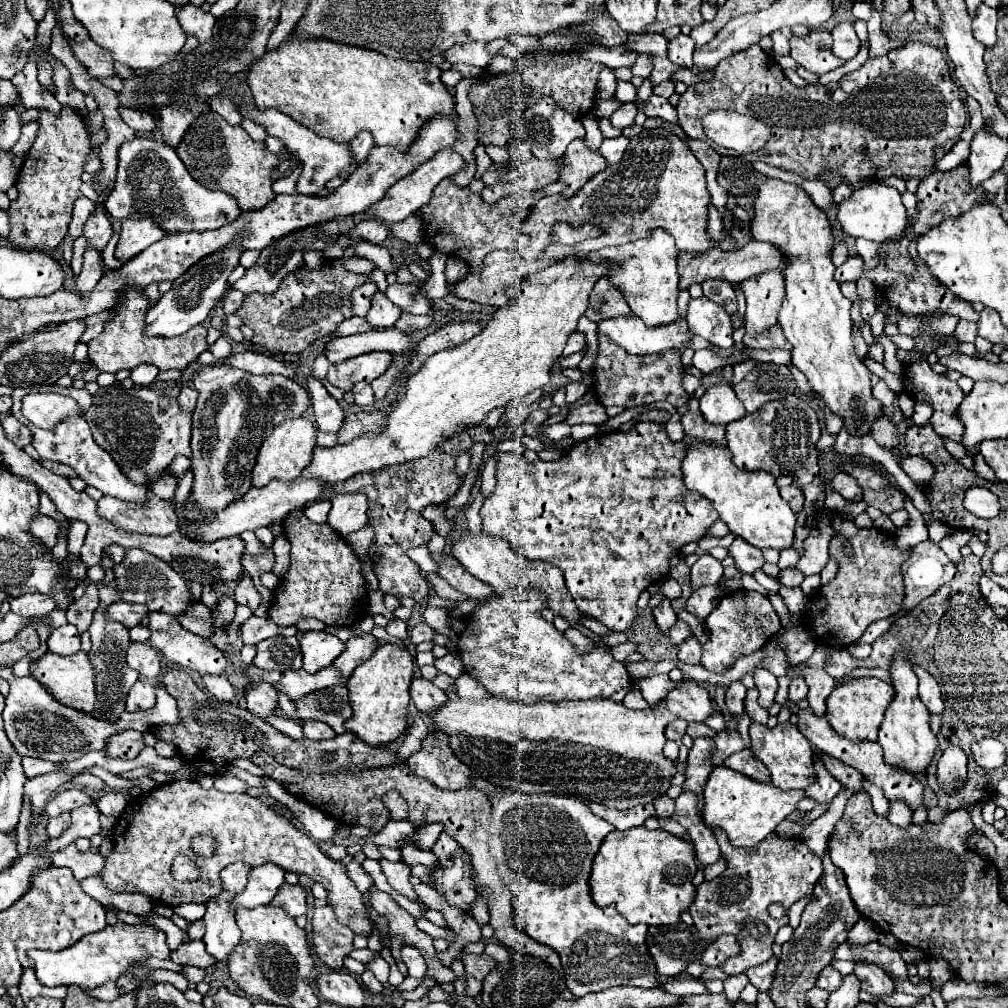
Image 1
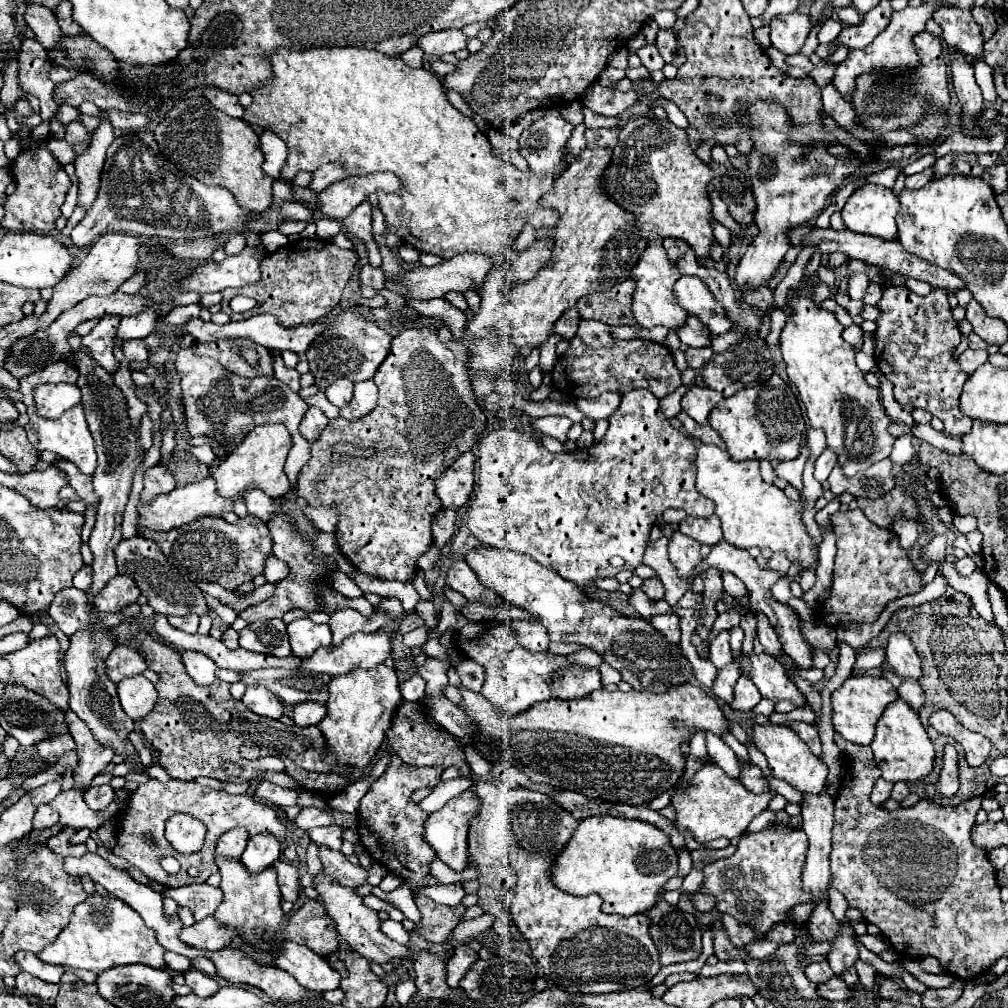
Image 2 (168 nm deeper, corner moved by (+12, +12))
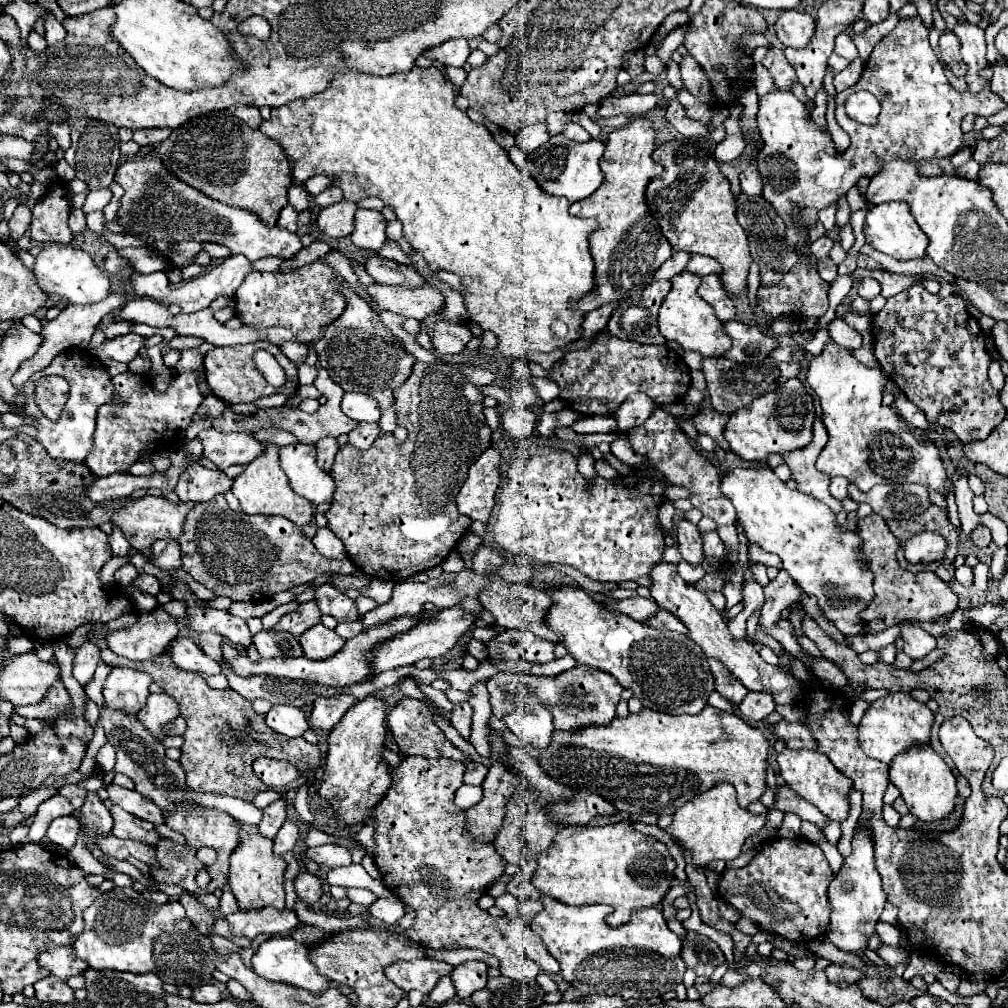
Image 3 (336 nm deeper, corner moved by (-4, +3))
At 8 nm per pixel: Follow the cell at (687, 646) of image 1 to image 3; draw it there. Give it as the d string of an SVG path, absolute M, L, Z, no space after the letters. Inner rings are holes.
M660 610L654 618L648 620L650 626L654 628L666 628L666 630L674 630L674 632L680 632L680 634L688 634L688 628L684 626L684 622L680 622L680 618L676 618L674 614L668 614L664 610Z

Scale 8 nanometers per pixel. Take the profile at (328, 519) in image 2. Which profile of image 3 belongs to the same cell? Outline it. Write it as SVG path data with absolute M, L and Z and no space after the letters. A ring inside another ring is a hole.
M318 528L316 536L312 538L312 544L316 546L316 550L320 554L324 554L326 558L346 558L346 550L344 544L340 542L340 538L336 538L332 534L332 530L328 528Z

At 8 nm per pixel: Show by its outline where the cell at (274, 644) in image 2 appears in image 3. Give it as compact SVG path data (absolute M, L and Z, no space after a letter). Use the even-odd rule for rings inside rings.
M262 630L254 638L254 646L258 648L262 658L278 658L278 656L304 656L302 646L290 632L274 632Z

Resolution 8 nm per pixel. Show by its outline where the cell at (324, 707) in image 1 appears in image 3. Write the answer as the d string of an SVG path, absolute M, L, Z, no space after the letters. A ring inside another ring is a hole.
M222 662L222 674L228 678L230 682L230 688L236 690L240 696L244 696L246 700L254 700L254 698L264 698L272 704L290 704L290 706L310 706L316 702L316 698L322 698L322 696L336 696L336 694L350 694L354 696L356 700L362 700L364 696L368 696L372 690L368 684L354 684L354 686L348 686L348 688L328 688L328 686L322 686L318 682L308 682L308 680L288 680L288 678L272 678L272 676L250 676L250 678L242 678L242 676L236 676L232 674L232 670L228 670L228 666Z

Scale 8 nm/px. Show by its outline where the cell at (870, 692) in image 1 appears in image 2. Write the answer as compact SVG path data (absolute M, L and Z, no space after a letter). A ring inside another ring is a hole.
M848 677L846 683L832 693L832 725L834 729L850 743L856 745L870 745L876 735L876 723L882 717L884 709L890 705L890 701L896 701L898 693L896 689L884 679L884 677Z

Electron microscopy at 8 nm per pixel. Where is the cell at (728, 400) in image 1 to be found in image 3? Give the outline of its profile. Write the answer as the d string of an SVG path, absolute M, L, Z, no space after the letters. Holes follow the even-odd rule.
M706 406L692 420L694 420L694 426L698 432L712 436L724 450L728 450L728 442L724 438L724 426L726 426L728 418L730 418L728 414L720 414L714 408Z

